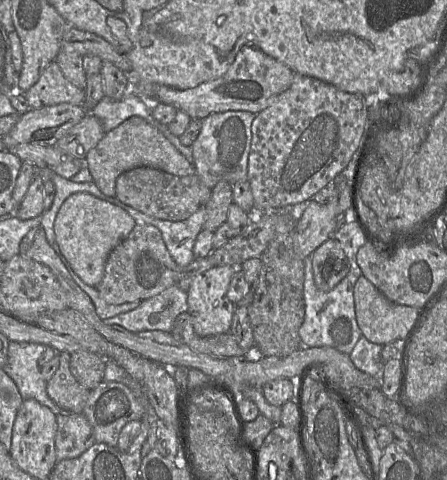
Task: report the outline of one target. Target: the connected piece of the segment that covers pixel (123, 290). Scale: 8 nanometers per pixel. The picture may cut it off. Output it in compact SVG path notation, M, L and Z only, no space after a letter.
M136 224L129 235L110 252L103 279L96 290L101 299L110 305L147 300L177 284L184 276L196 276L214 266L209 256L195 258L185 267L178 266L169 254L159 229L153 225Z

